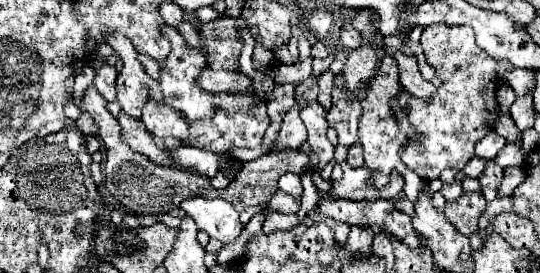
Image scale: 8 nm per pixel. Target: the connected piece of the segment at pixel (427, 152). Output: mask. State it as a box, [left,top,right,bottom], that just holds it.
[400,24,514,180]

